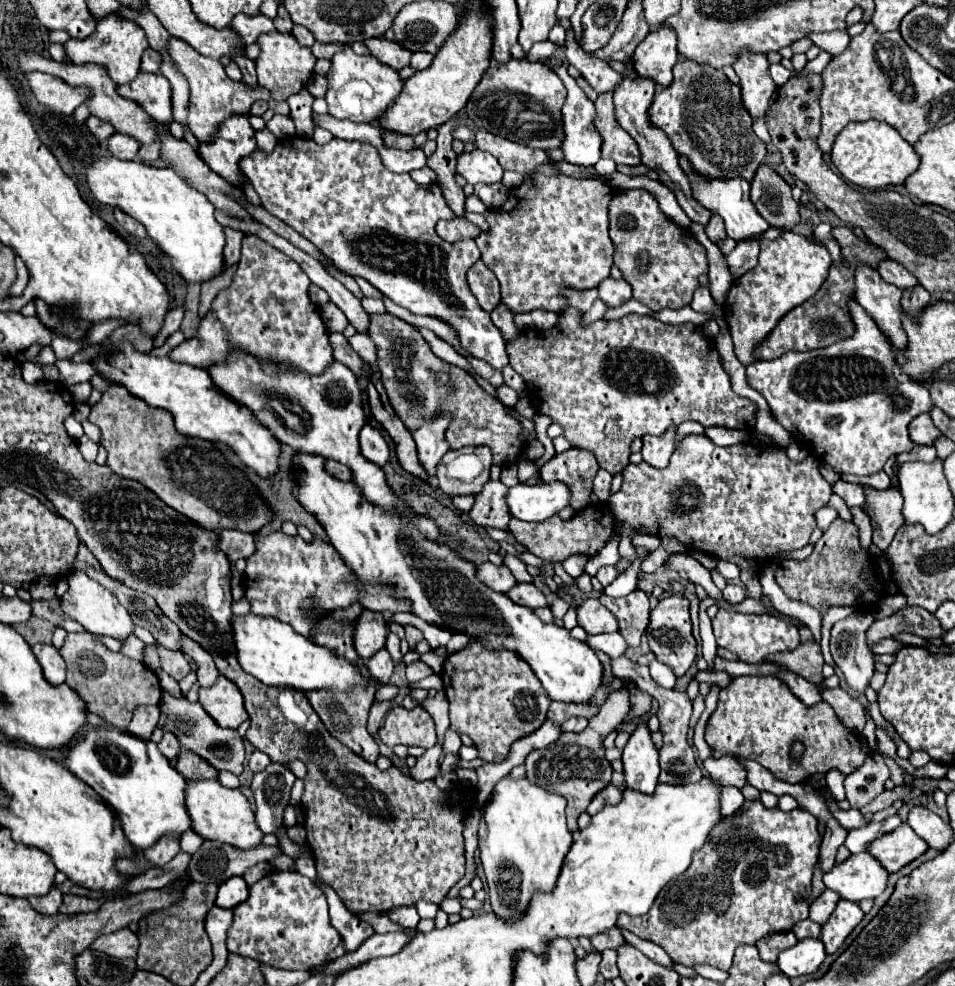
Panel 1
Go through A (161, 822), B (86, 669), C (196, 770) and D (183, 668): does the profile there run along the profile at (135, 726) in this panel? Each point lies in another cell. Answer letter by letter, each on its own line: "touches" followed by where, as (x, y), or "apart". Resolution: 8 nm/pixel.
A: touches (136, 736)
B: touches (135, 709)
C: apart
D: apart

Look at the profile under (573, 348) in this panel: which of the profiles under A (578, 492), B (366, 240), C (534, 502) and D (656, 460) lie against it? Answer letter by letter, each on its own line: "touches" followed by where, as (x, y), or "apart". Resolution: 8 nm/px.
A: touches (589, 452)
B: touches (507, 353)
C: apart
D: touches (658, 435)

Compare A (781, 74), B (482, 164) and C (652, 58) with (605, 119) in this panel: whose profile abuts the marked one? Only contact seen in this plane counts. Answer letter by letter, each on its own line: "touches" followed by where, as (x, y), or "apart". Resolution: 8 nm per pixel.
A: apart
B: apart
C: apart

